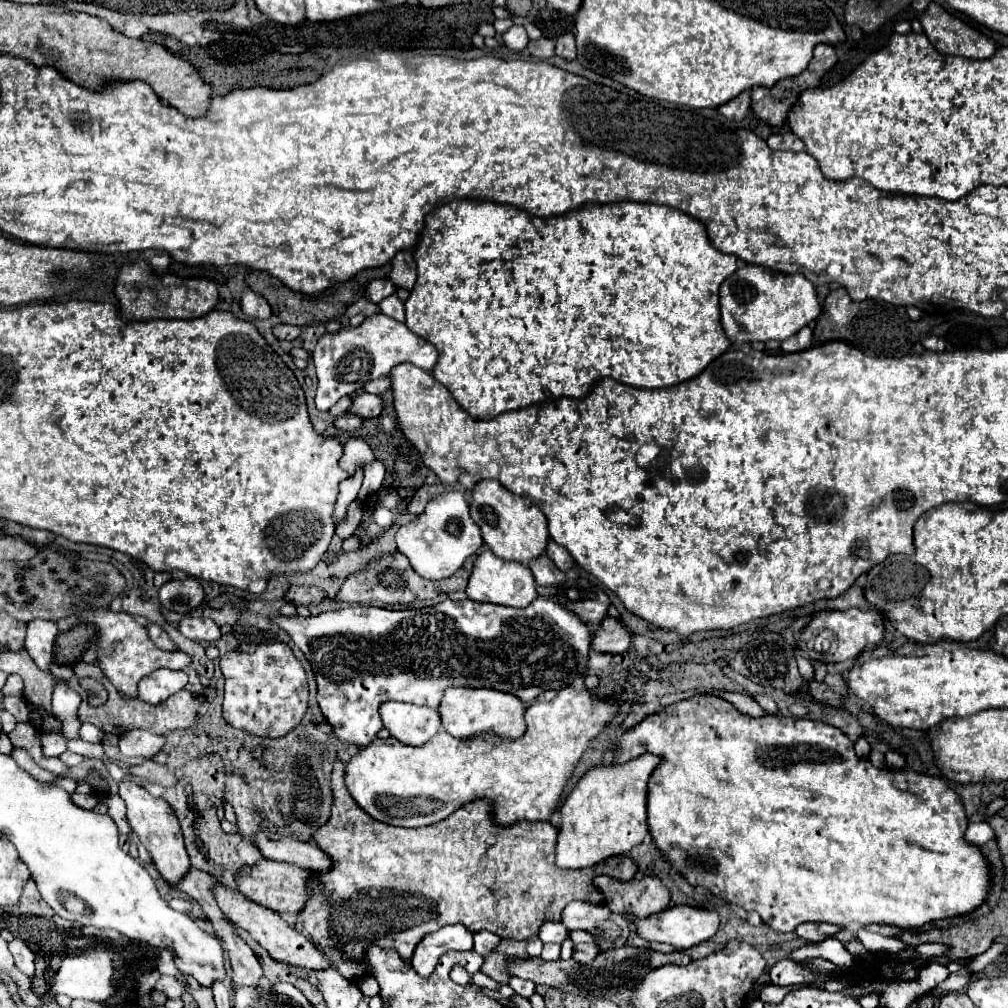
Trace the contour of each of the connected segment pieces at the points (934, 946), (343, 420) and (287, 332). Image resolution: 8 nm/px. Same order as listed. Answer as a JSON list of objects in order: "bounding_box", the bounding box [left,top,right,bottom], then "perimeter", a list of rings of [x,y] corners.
[{"bounding_box":[914,943,948,957],"perimeter":[[[922,943],[922,945],[914,945],[914,951],[922,957],[938,957],[948,953],[948,947],[944,943]]]},{"bounding_box":[334,413,362,431],"perimeter":[[[342,413],[342,415],[336,417],[336,421],[334,421],[334,425],[336,425],[338,429],[342,429],[342,431],[356,431],[356,429],[360,427],[360,423],[362,423],[362,419],[356,417],[356,415],[352,415],[352,413]]]},{"bounding_box":[272,323,300,339],"perimeter":[[[284,323],[274,325],[272,331],[278,339],[296,339],[300,335],[300,327],[292,327],[292,325],[284,325]]]}]

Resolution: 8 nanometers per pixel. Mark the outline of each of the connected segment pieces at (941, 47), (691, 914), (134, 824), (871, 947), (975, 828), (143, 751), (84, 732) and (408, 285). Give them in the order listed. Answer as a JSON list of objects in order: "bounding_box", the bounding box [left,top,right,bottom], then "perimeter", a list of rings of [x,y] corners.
[{"bounding_box":[920,3,996,59],"perimeter":[[[930,3],[922,13],[920,23],[932,45],[944,55],[956,55],[966,59],[988,59],[996,51],[996,43],[984,37],[966,21],[942,9],[938,3]]]},{"bounding_box":[626,905,720,949],"perimeter":[[[676,905],[676,907],[664,909],[660,913],[654,913],[652,917],[644,917],[644,919],[638,919],[638,917],[632,917],[632,915],[628,915],[626,919],[628,919],[630,925],[634,925],[636,933],[642,939],[670,943],[670,945],[674,945],[678,949],[688,949],[692,945],[708,941],[710,937],[716,935],[718,923],[720,923],[720,917],[718,917],[716,911],[708,911],[708,909],[692,907],[692,905]]]},{"bounding_box":[118,781,190,885],"perimeter":[[[122,781],[118,795],[126,801],[128,823],[138,833],[142,845],[148,849],[150,857],[154,859],[156,869],[170,885],[176,885],[176,881],[180,881],[184,877],[184,873],[190,869],[190,861],[188,861],[188,853],[184,849],[180,823],[176,821],[176,815],[170,811],[168,801],[164,801],[162,797],[152,797],[144,787],[140,787],[134,781]]]},{"bounding_box":[858,929,906,953],"perimeter":[[[860,929],[858,935],[860,943],[870,951],[870,953],[884,953],[884,951],[896,951],[896,953],[902,953],[906,949],[904,941],[900,937],[886,937],[886,935],[878,935],[878,933],[872,933],[868,929]]]},{"bounding_box":[966,821,996,845],"perimeter":[[[986,821],[972,823],[966,831],[966,841],[972,845],[984,845],[984,843],[992,841],[994,837],[996,837],[996,833],[992,833],[992,827]]]},{"bounding_box":[119,731,166,759],"perimeter":[[[128,731],[122,733],[119,740],[119,748],[126,757],[142,757],[152,759],[158,755],[158,751],[166,744],[166,738],[148,731]]]},{"bounding_box":[79,723,104,743],"perimeter":[[[82,723],[82,729],[79,730],[81,739],[90,743],[102,743],[104,741],[104,731],[98,729],[96,725],[92,723]]]},{"bounding_box":[390,249,416,291],"perimeter":[[[404,249],[404,251],[394,255],[390,281],[396,287],[408,289],[408,291],[414,287],[414,283],[416,283],[416,263],[414,263],[414,257],[412,257],[412,249]]]}]

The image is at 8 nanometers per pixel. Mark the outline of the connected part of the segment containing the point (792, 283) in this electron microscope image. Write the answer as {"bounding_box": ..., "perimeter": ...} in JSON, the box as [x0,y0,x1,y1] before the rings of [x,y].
{"bounding_box":[720,265,822,343],"perimeter":[[[742,265],[720,287],[720,321],[730,343],[784,341],[822,313],[814,285],[800,273],[786,275],[760,265]]]}

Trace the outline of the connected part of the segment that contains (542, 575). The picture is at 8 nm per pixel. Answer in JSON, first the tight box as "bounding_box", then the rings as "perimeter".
{"bounding_box":[528,555,566,585],"perimeter":[[[546,555],[536,557],[536,561],[530,561],[528,567],[532,569],[538,585],[554,585],[554,583],[562,583],[566,579],[564,573]]]}

